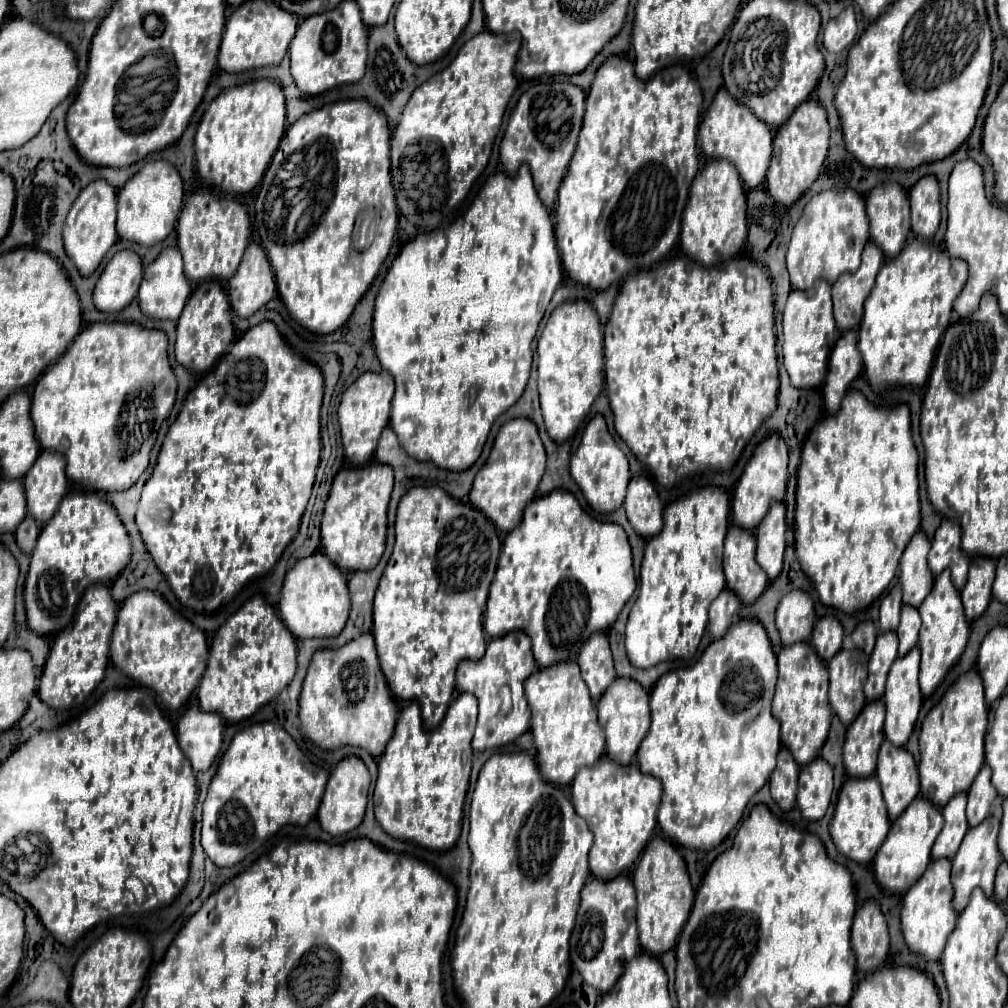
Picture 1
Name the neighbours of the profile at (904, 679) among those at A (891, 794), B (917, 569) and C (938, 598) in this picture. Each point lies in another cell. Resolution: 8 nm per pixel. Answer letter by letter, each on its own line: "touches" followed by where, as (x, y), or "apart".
A: touches (893, 744)
B: apart
C: touches (919, 671)

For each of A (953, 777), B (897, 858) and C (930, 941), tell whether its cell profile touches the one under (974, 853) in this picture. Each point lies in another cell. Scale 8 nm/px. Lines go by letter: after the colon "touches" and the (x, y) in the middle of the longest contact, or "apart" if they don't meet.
A: apart
B: apart
C: touches (952, 888)

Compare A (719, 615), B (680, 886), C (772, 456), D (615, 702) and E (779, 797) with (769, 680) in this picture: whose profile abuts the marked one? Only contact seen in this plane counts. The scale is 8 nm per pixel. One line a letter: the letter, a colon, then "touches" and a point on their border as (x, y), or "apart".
A: touches (726, 631)
B: touches (670, 841)
C: apart
D: touches (649, 725)
E: touches (775, 764)

